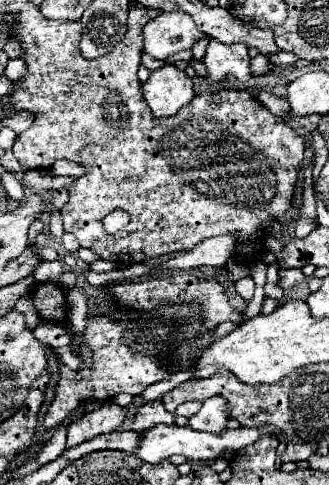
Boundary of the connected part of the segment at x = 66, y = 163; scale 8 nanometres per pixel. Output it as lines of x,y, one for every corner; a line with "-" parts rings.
57,160
51,167
50,174
53,176
80,177
84,174
84,167
70,160

